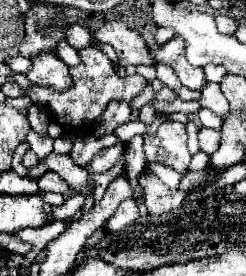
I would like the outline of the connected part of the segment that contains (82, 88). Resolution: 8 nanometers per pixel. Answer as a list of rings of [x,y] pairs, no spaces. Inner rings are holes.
[[[92,46],[82,48],[82,50],[78,50],[78,56],[80,56],[80,64],[76,68],[70,68],[72,88],[68,88],[64,92],[56,92],[52,88],[40,88],[36,84],[30,84],[30,88],[24,92],[32,102],[48,106],[50,112],[54,114],[56,122],[68,130],[70,128],[74,128],[74,130],[92,128],[92,124],[100,118],[100,114],[108,106],[108,102],[112,102],[112,100],[130,102],[146,86],[146,80],[142,76],[124,76],[124,78],[118,76],[112,68],[110,58],[98,48],[92,48]]]

